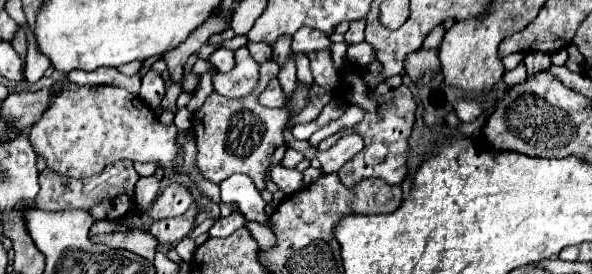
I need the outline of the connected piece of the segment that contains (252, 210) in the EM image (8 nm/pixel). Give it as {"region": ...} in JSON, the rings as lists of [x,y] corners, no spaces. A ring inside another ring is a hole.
{"region":[[[233,174],[227,180],[221,182],[221,200],[223,202],[235,202],[241,210],[241,214],[247,220],[261,220],[261,224],[267,224],[265,214],[265,200],[253,188],[253,182],[245,174]]]}

